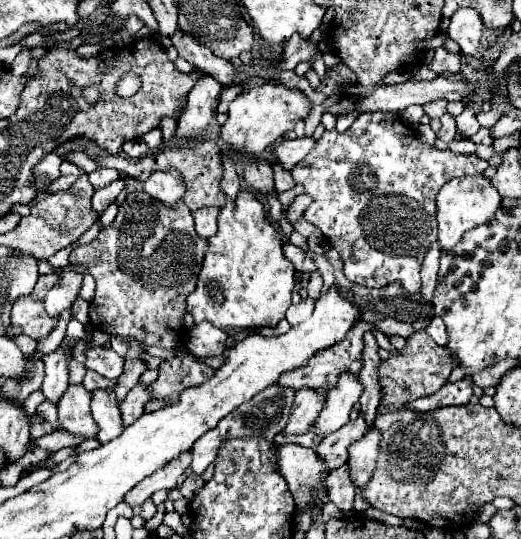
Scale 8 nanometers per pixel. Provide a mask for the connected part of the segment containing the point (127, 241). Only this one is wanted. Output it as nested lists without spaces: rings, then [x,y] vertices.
[[[134,191],[128,193],[110,227],[100,231],[92,243],[74,247],[70,253],[70,265],[84,267],[96,279],[90,323],[98,331],[132,337],[132,345],[136,345],[128,349],[124,373],[114,387],[118,403],[146,371],[138,345],[176,347],[182,341],[186,297],[194,291],[206,249],[208,241],[194,233],[194,217],[184,201],[168,209],[148,193]]]

